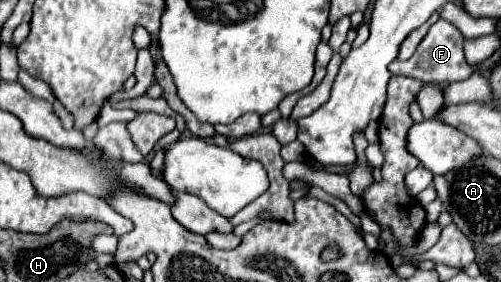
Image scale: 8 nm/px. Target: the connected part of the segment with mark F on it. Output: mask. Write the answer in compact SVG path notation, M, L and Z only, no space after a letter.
M439 20L429 28L427 36L417 46L415 54L405 62L393 60L389 66L389 72L399 76L411 76L423 82L457 82L457 80L467 80L473 74L473 68L465 62L463 34L459 32L459 28L447 20Z

